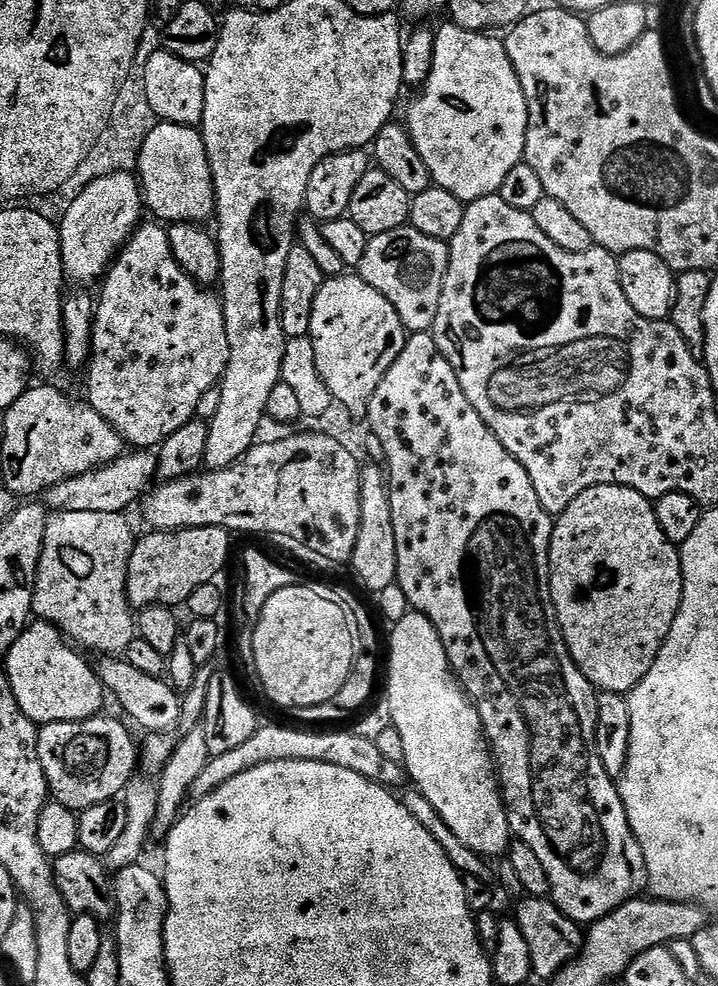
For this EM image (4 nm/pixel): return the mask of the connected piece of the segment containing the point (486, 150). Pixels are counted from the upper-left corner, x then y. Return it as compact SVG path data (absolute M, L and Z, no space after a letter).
M451 22L445 24L444 29L441 30L440 28L436 32L433 68L430 70L428 80L419 89L418 93L420 93L420 97L408 108L406 127L410 138L414 142L414 146L418 150L418 154L422 158L422 162L426 162L428 172L432 175L433 185L442 190L450 190L450 194L454 194L454 198L471 202L478 198L497 195L502 186L502 182L506 178L506 174L510 174L510 170L514 170L514 166L518 166L523 161L524 151L526 150L526 130L528 129L528 107L526 106L526 94L522 94L522 82L518 82L518 74L510 62L508 51L504 48L503 39L497 38L495 40L492 37L495 35L485 34L483 32L471 32Z

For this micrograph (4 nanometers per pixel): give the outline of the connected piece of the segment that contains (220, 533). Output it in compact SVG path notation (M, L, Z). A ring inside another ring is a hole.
M178 528L174 532L158 532L155 530L147 533L132 545L128 573L126 574L126 594L128 603L133 609L145 608L172 608L180 604L187 605L190 594L198 590L198 586L206 586L217 579L216 575L224 568L228 560L228 540L230 533L225 528Z

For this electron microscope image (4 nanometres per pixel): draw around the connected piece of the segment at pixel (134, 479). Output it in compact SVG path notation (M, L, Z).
M132 450L115 460L113 464L95 468L92 472L64 480L58 486L49 488L46 493L46 504L52 512L127 513L128 507L136 499L137 503L153 487L157 476L157 453L152 450Z

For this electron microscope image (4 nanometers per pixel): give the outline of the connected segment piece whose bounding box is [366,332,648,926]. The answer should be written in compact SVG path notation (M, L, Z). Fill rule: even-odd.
M413 332L405 339L404 345L402 346L402 354L398 354L398 358L394 358L394 366L390 366L390 370L386 370L386 378L382 378L382 382L378 382L378 390L374 390L374 398L370 398L370 406L368 407L366 419L372 427L375 443L380 443L380 448L384 451L385 462L383 461L383 463L386 465L386 475L388 477L390 514L394 514L394 542L398 542L398 570L396 571L396 584L398 585L398 589L400 588L401 594L412 603L411 607L415 609L415 611L422 613L422 615L424 615L424 617L438 630L438 634L442 638L442 646L448 655L450 666L452 667L453 672L456 673L456 679L460 681L464 691L468 693L468 696L472 699L472 703L475 704L476 709L478 710L480 721L484 727L484 735L488 737L488 747L491 748L494 757L496 774L500 781L504 798L504 809L508 811L508 821L512 827L513 837L522 842L526 842L526 846L530 846L530 850L534 850L535 856L542 861L542 867L546 869L546 878L548 879L552 903L557 904L562 910L562 914L569 916L575 924L591 926L595 924L597 920L601 920L606 914L618 910L618 906L622 906L627 900L637 899L637 897L647 889L648 871L646 870L646 862L644 861L644 855L642 854L642 846L638 842L638 838L634 838L634 834L630 830L630 822L626 818L626 810L624 809L624 803L620 797L617 781L610 774L606 774L606 766L602 766L602 758L598 758L598 750L596 749L597 689L592 687L590 681L582 674L582 670L578 670L578 666L572 661L572 655L568 652L568 647L564 641L564 635L560 633L560 623L556 620L556 611L552 605L552 591L548 585L548 551L552 545L553 517L549 516L548 511L542 506L542 502L538 502L538 494L534 490L534 482L530 482L530 474L526 474L526 470L521 464L508 453L506 446L502 446L502 442L498 442L498 438L486 426L486 422L482 422L478 410L474 410L474 406L470 406L470 398L466 398L466 394L462 394L462 386L458 382L458 374L454 374L454 366L450 366L450 362L446 362L446 358L438 350L436 340L431 332Z

